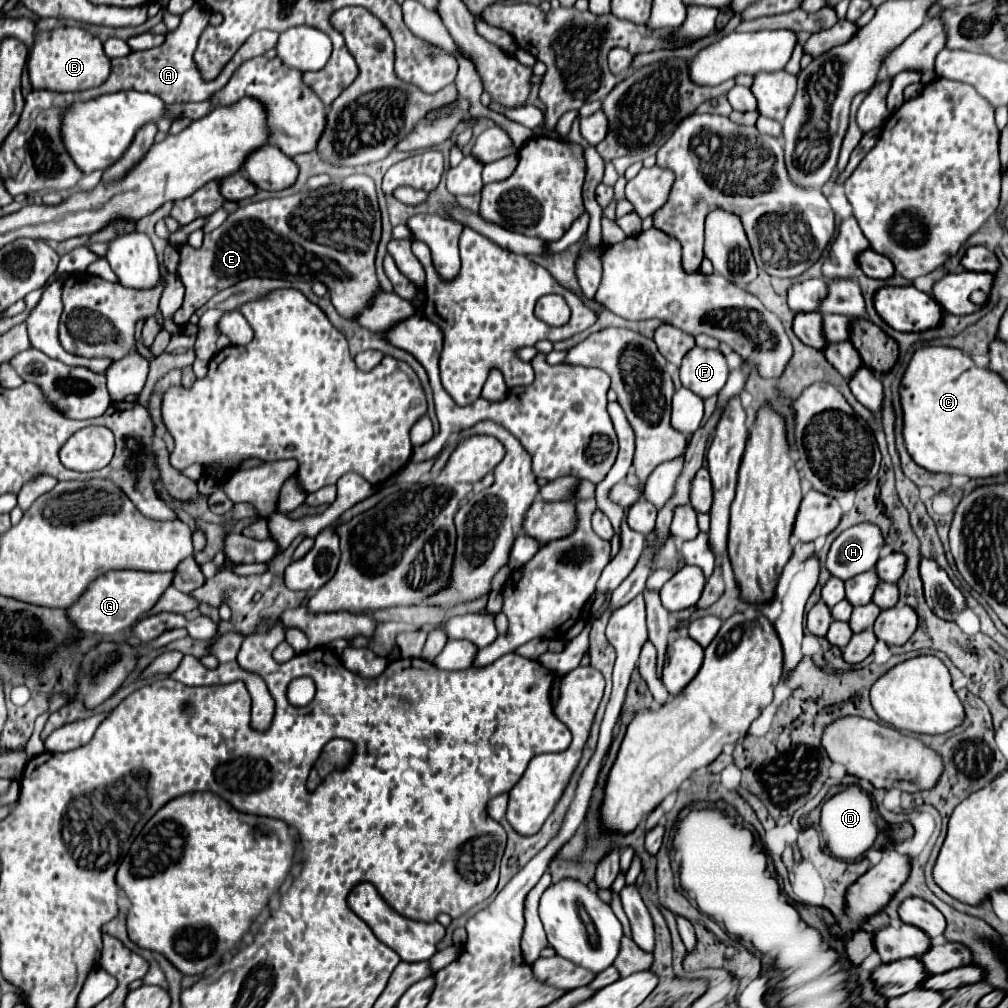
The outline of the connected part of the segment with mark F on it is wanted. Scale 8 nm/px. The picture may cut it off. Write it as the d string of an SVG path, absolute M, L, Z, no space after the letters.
M693 347L681 365L681 383L685 389L693 391L701 399L717 395L725 381L729 369L721 351Z

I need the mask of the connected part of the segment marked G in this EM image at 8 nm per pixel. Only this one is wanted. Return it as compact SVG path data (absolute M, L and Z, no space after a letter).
M133 569L107 571L89 583L87 591L83 591L73 607L67 609L67 617L81 633L97 633L107 637L125 631L157 603L159 595L171 585L171 575L173 573L145 573Z

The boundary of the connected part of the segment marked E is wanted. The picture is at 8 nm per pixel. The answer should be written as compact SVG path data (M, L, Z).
M351 177L351 185L327 185L311 191L311 199L327 199L327 201L295 201L295 195L289 197L273 197L257 203L249 203L239 207L235 213L229 213L225 223L211 233L205 233L205 241L199 249L191 245L179 247L179 267L177 275L185 285L183 305L173 313L175 325L185 325L193 311L203 307L215 293L227 289L249 277L273 277L285 281L307 281L309 275L315 281L321 281L331 295L331 303L339 315L355 321L355 317L367 307L373 295L379 293L377 277L375 277L375 251L381 237L381 213L377 207L375 183L373 179L355 179Z

